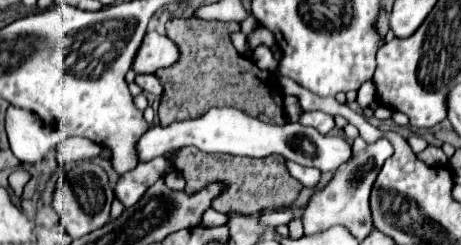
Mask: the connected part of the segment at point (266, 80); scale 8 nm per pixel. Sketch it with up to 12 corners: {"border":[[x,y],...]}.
{"border":[[174,18],[156,72],[160,124],[234,106],[286,122],[274,72],[238,54],[236,22]]}

